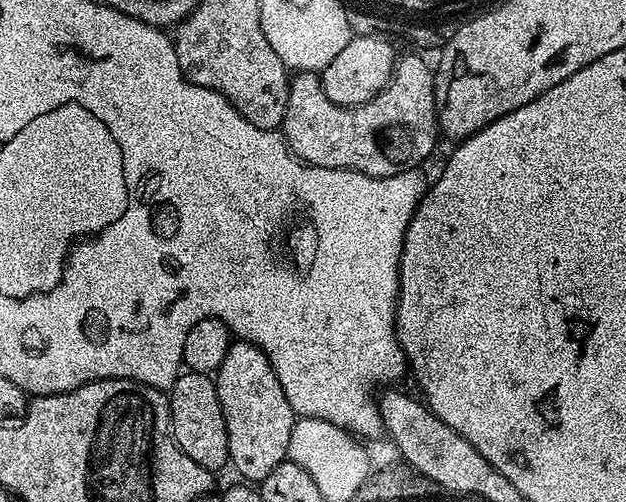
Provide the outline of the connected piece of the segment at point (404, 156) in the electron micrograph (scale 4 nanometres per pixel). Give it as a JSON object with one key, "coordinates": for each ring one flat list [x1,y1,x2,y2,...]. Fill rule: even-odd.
{"coordinates":[[412,55,416,57,397,58,394,66,394,73,390,77,390,82,381,89,368,103,363,105,337,105,332,103,332,99,328,99,328,95,324,95,322,90,322,79,318,73,298,73,290,82,290,90,288,91,288,111,284,115,280,126,280,132,286,139,286,146,294,152,294,156,300,161,305,161,307,165,315,165,316,167,328,167,329,169,351,169,357,173,367,173,373,177,387,177,388,175,396,175,400,171,408,171,409,169,419,168,430,157,430,152,434,149,434,144,440,141,440,130,438,128,438,116,436,115,436,99,434,98,434,75,435,70,425,61,427,59,422,55]]}

